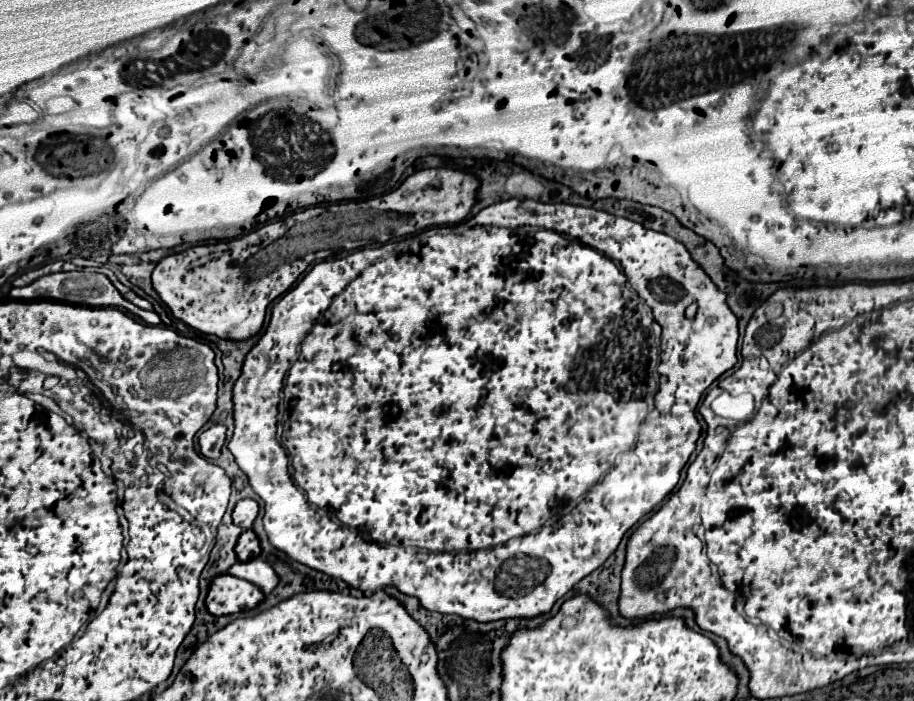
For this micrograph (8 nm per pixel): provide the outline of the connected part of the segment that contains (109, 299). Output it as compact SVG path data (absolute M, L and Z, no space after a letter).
M74 270L74 272L56 272L56 274L48 274L42 276L40 280L32 282L30 286L24 288L12 288L10 296L14 300L58 300L58 302L66 302L66 304L78 304L78 306L92 306L92 308L102 308L102 306L114 306L114 308L122 308L134 316L138 316L142 322L146 324L160 324L160 316L156 312L146 312L134 304L130 304L126 298L120 296L120 292L112 286L112 282L98 272L88 272L88 270Z

